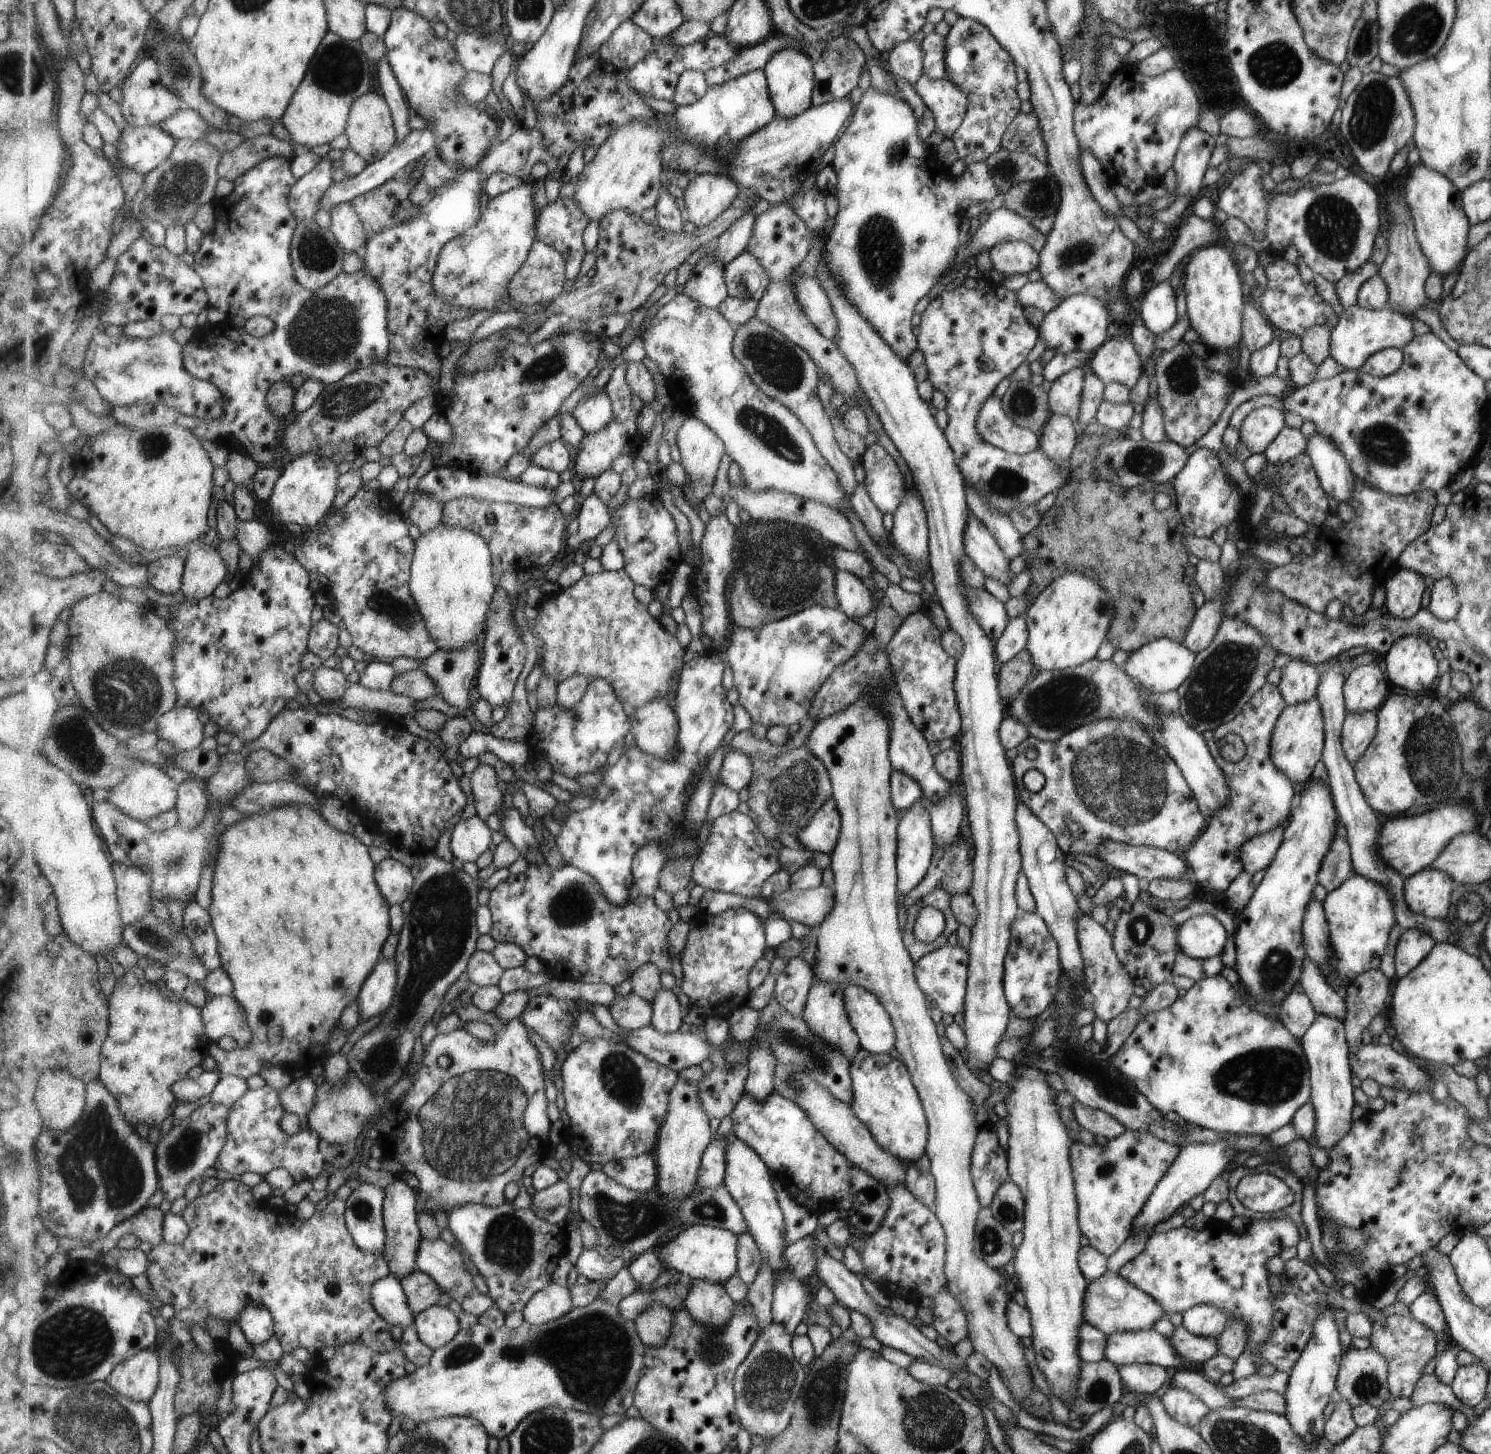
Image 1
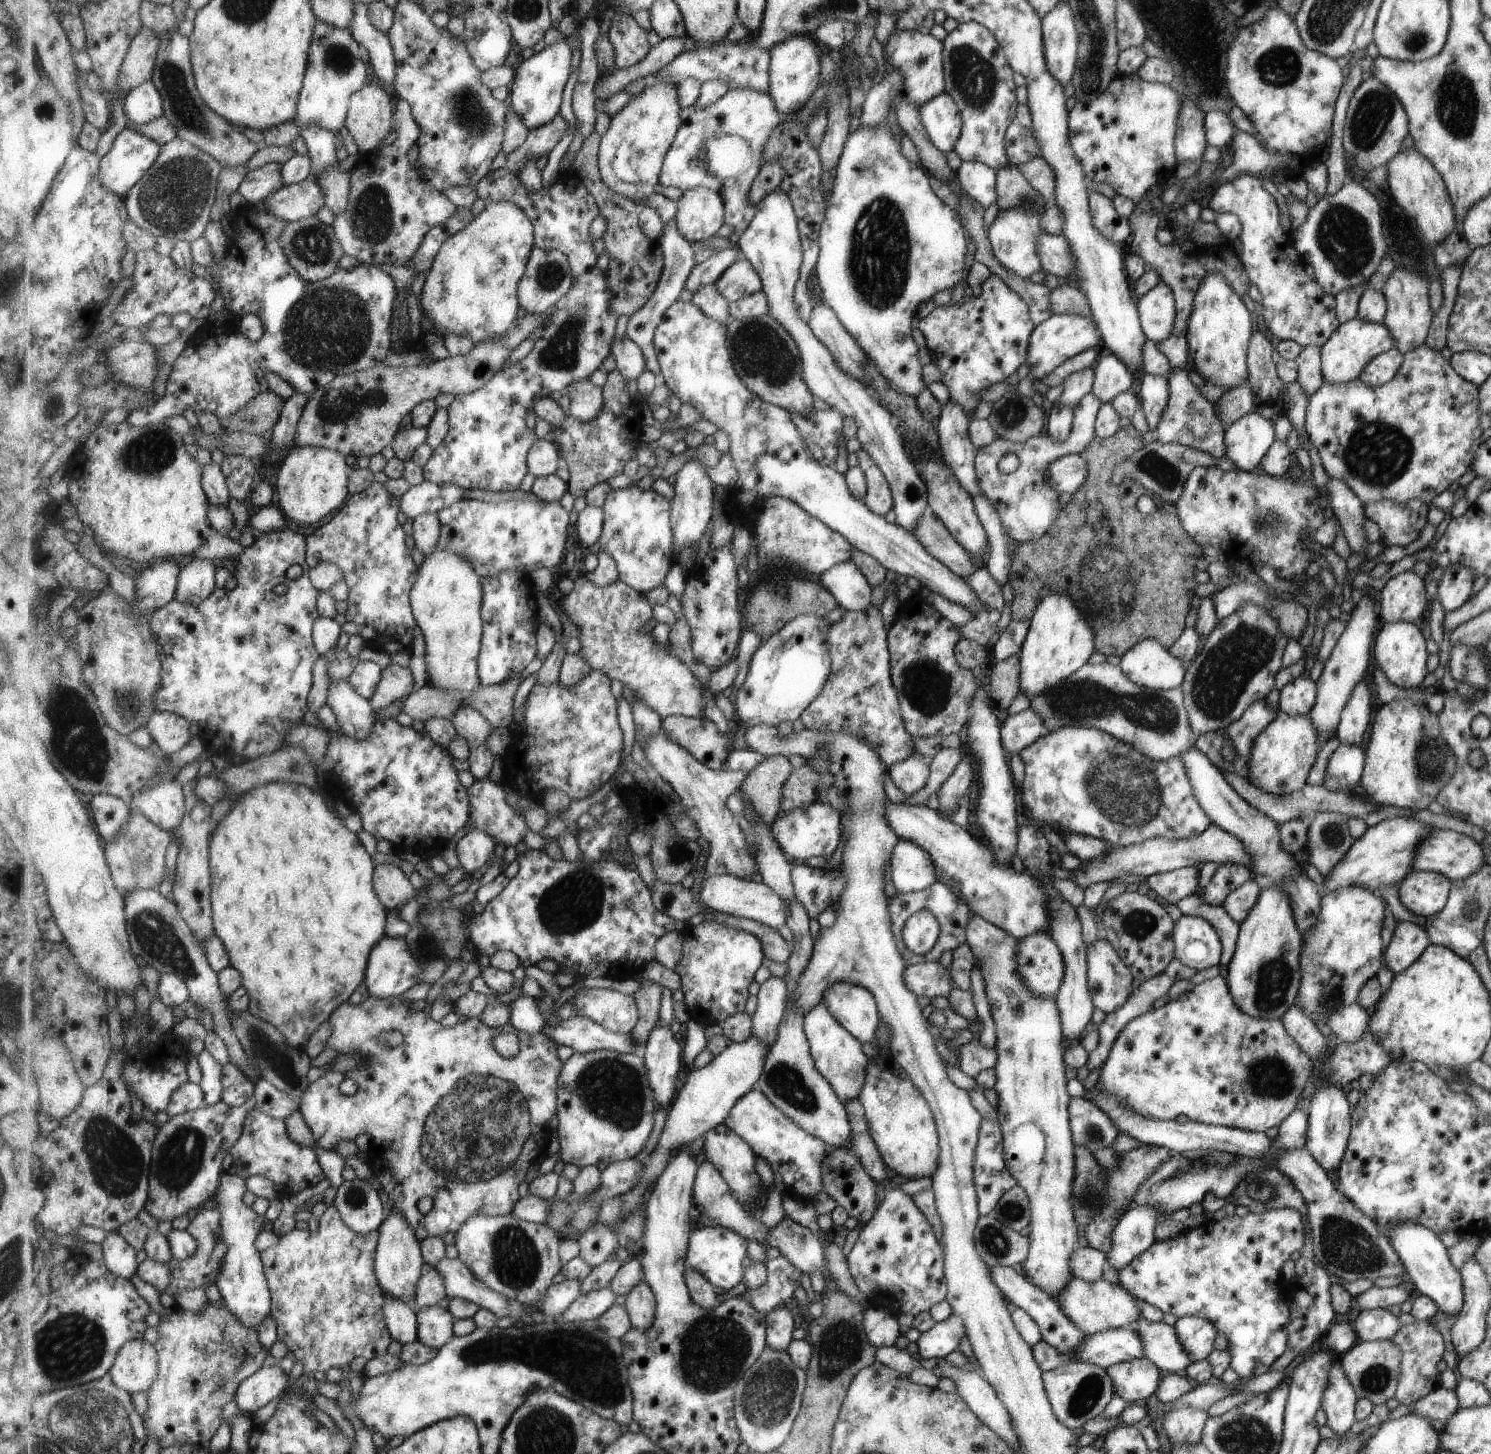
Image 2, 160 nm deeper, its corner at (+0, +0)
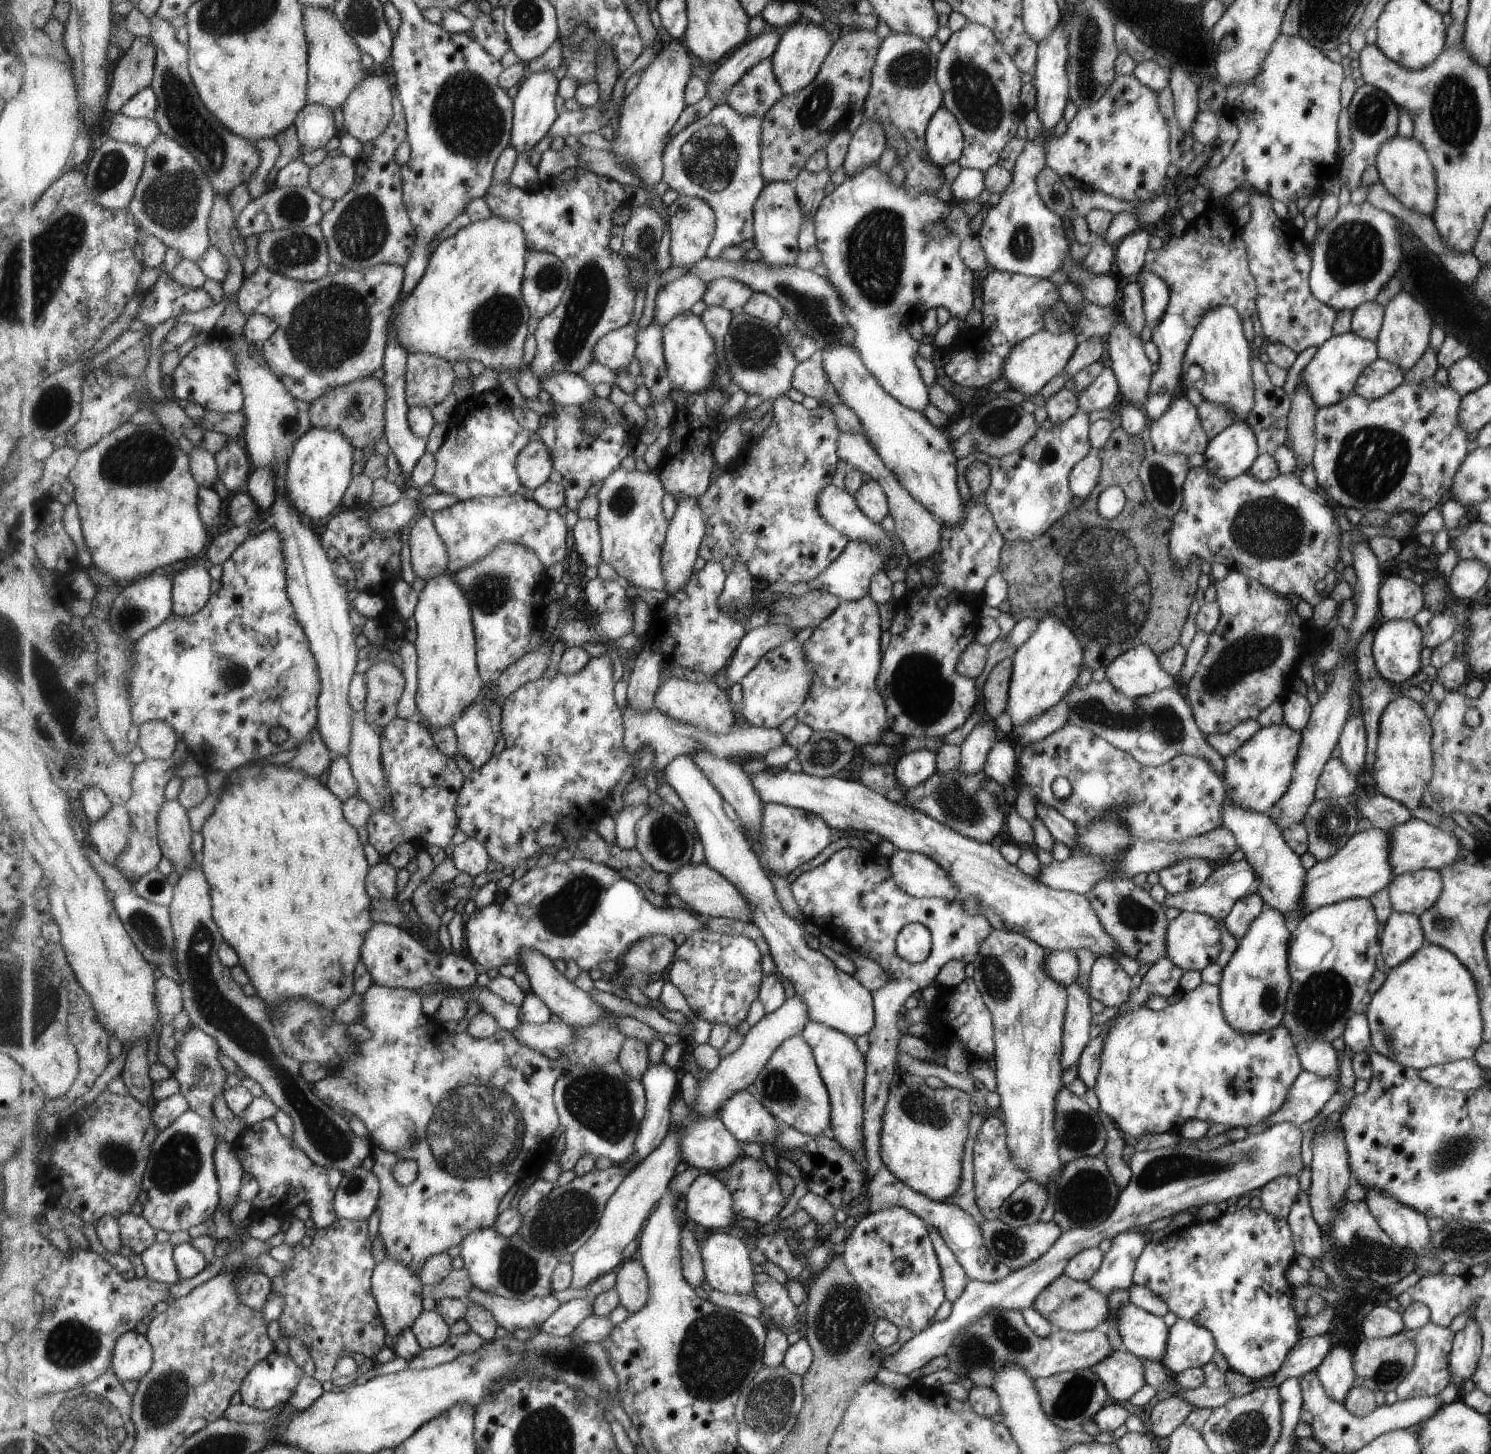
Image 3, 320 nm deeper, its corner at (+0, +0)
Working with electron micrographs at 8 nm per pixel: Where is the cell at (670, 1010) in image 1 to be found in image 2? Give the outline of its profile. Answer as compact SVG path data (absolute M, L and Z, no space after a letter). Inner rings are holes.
M657 1022L647 1040L644 1055L647 1070L650 1071L651 1088L655 1090L655 1102L667 1107L667 1110L673 1105L679 1092L675 1086L677 1077L686 1068L683 1054L683 1042L675 1040L670 1026Z

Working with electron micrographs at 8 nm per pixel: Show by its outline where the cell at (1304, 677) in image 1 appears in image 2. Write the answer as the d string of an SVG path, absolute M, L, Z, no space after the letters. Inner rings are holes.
M1300 675L1294 678L1279 690L1278 710L1291 716L1310 713L1314 707L1317 690L1318 684L1309 676Z

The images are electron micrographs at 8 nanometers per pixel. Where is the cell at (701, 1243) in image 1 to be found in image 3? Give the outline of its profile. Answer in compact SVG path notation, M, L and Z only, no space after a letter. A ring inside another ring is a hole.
M719 1229L710 1232L701 1247L706 1281L713 1289L728 1294L752 1294L755 1289L755 1263L749 1260L750 1247L740 1234Z

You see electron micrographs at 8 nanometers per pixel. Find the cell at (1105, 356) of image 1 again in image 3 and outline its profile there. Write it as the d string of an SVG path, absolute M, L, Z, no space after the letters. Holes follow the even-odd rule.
M1103 366L1103 370L1097 374L1093 383L1078 392L1077 407L1083 408L1086 412L1110 408L1115 402L1117 393L1119 393L1119 386L1111 368Z

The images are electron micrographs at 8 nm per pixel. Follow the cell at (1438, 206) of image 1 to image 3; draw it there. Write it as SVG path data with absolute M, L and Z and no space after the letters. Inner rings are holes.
M1395 135L1391 140L1385 140L1383 146L1379 146L1374 160L1381 185L1395 200L1413 213L1432 216L1437 205L1438 184L1433 162L1421 144L1416 143L1412 138Z

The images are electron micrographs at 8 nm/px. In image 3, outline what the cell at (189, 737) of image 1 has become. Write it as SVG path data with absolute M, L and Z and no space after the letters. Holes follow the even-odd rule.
M150 721L141 726L141 738L137 747L146 759L172 758L177 750L179 732L169 722Z

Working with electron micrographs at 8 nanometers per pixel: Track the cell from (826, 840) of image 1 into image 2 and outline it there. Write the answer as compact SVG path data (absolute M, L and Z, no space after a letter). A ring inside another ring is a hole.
M813 802L809 806L791 810L787 814L780 813L771 830L780 844L780 849L789 861L809 860L809 858L817 856L832 856L841 837L841 822L841 814L833 806L829 806L825 802Z

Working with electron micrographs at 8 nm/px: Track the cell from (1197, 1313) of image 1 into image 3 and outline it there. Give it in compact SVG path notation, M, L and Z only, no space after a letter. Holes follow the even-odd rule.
M1177 1319L1169 1330L1166 1356L1160 1364L1170 1375L1175 1376L1187 1368L1202 1368L1211 1361L1215 1342L1209 1330L1184 1319Z

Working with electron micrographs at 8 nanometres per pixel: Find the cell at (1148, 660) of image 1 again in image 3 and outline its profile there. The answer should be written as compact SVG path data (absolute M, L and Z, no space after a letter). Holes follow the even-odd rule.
M1145 644L1119 654L1105 667L1105 676L1129 698L1143 697L1174 684L1173 675L1163 670L1158 656Z

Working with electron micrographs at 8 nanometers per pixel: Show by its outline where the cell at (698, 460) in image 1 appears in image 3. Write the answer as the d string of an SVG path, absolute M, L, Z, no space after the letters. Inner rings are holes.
M687 496L678 503L673 520L670 520L666 545L663 550L663 572L667 578L666 592L675 595L683 590L694 574L695 560L700 558L700 549L707 534L707 518L703 512L703 504L695 496Z

